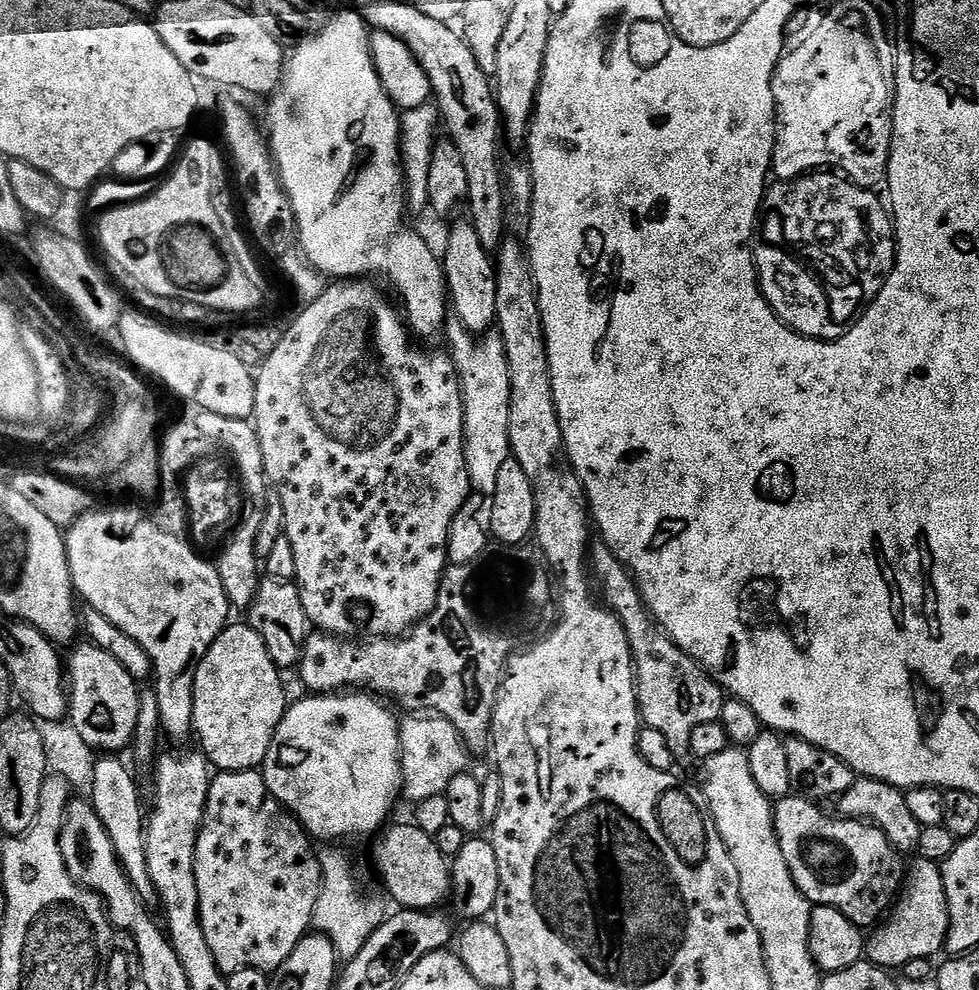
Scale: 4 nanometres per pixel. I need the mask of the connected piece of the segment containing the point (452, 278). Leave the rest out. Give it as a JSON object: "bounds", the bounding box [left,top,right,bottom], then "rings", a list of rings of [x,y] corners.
{"bounds":[442,218,498,334],"rings":[[[462,218],[448,232],[448,241],[442,251],[444,280],[448,283],[448,299],[455,319],[466,326],[473,334],[484,334],[496,323],[498,310],[498,282],[496,266],[479,241],[477,231],[472,223]]]}

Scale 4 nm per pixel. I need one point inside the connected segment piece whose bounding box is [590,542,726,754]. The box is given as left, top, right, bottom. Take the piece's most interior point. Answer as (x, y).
(674, 693)

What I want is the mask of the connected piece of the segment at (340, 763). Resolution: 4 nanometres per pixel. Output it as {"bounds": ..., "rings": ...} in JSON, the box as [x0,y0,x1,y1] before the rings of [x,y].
{"bounds":[266,694,402,842],"rings":[[[312,694],[309,700],[300,700],[291,705],[285,712],[274,738],[270,742],[270,750],[266,761],[266,779],[268,789],[274,793],[277,800],[300,821],[304,831],[313,841],[340,842],[343,836],[370,836],[375,837],[389,823],[388,815],[396,804],[396,799],[402,796],[402,777],[400,774],[400,720],[390,709],[387,703],[381,702],[372,694]]]}

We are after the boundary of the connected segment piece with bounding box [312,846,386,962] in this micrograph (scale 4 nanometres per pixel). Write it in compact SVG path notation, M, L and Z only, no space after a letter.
M340 846L321 847L318 855L320 857L320 893L318 902L314 906L312 928L319 935L327 936L334 946L337 957L347 962L353 960L358 950L362 950L362 946L366 946L366 938L370 938L370 934L378 930L378 926L386 918L386 912L360 893L356 872Z

